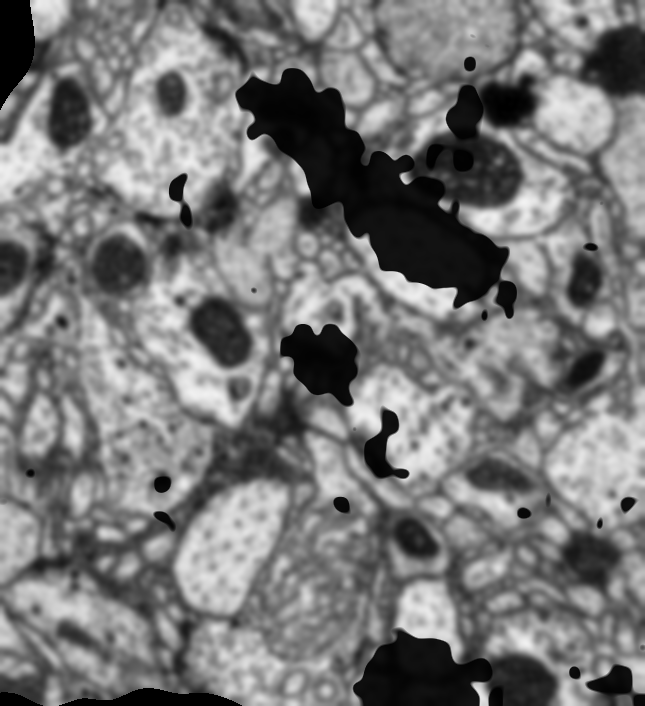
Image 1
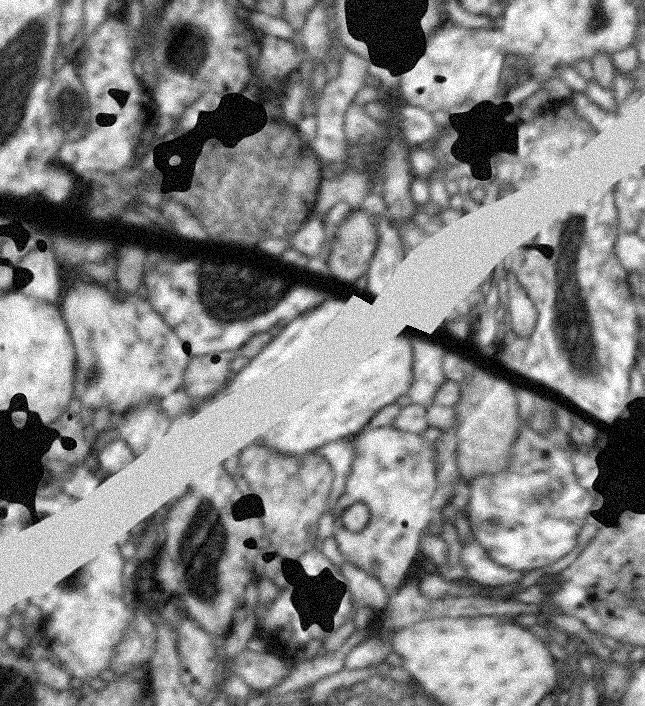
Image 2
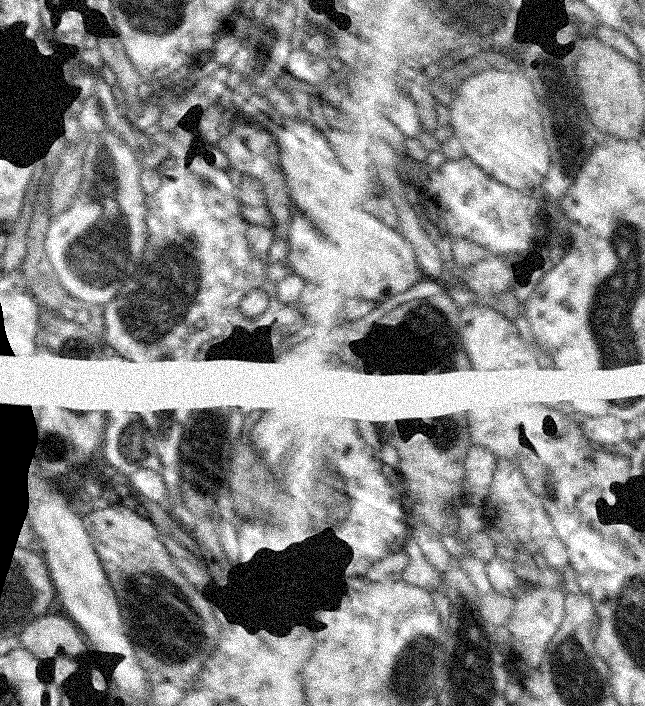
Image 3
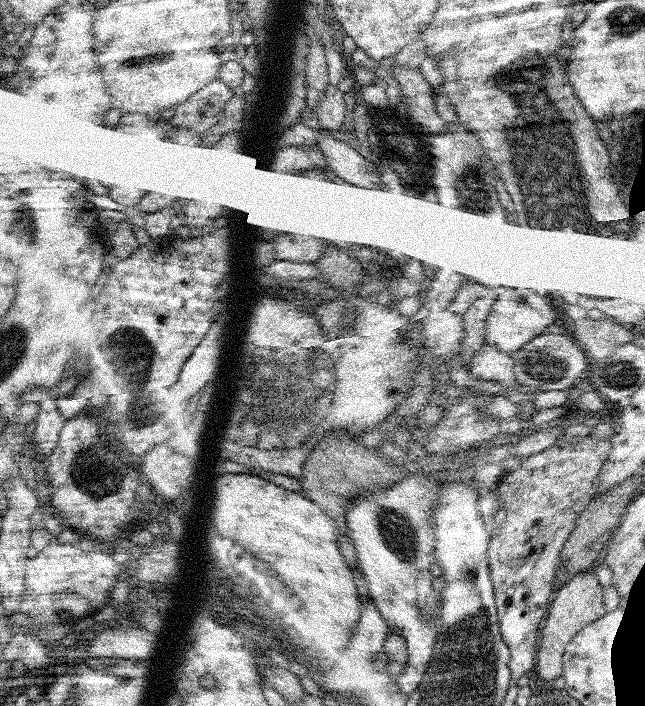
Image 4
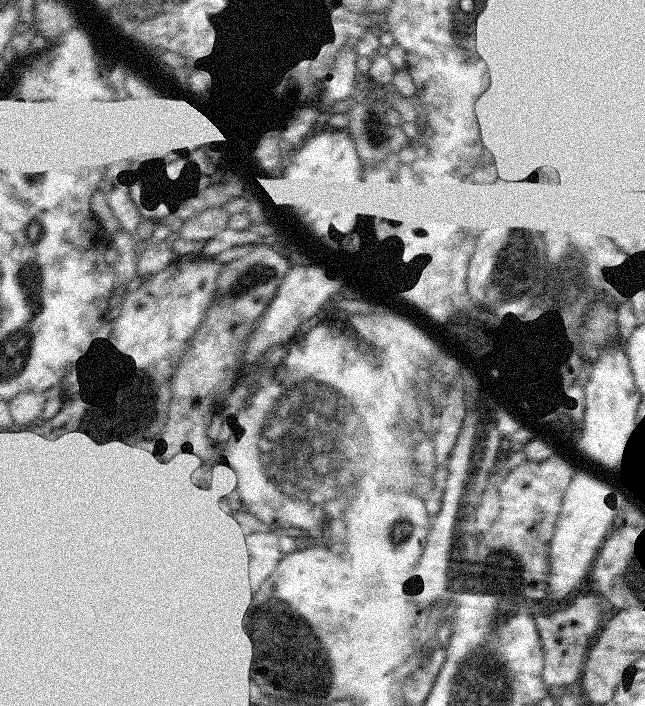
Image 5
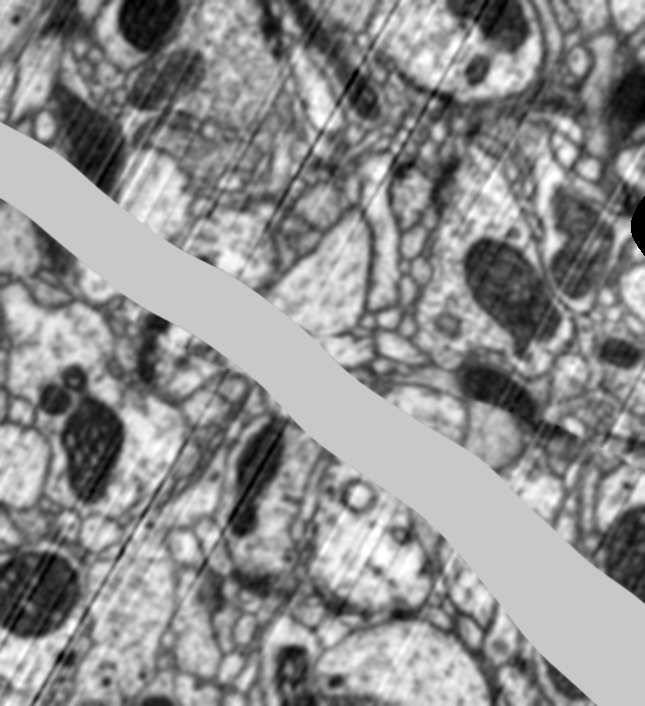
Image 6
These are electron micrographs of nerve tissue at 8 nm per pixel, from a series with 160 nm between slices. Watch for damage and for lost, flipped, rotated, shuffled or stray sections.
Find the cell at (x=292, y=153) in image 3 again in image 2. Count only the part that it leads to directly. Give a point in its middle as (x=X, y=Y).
(x=332, y=397)

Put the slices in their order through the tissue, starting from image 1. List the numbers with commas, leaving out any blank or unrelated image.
1, 2, 6, 3, 5, 4

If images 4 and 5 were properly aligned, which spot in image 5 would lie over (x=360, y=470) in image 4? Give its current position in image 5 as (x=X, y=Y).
(x=395, y=498)

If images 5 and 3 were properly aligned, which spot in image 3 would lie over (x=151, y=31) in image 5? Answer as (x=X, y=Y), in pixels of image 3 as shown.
(x=458, y=32)

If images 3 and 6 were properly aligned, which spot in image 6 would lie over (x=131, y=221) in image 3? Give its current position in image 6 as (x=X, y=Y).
(x=533, y=245)

